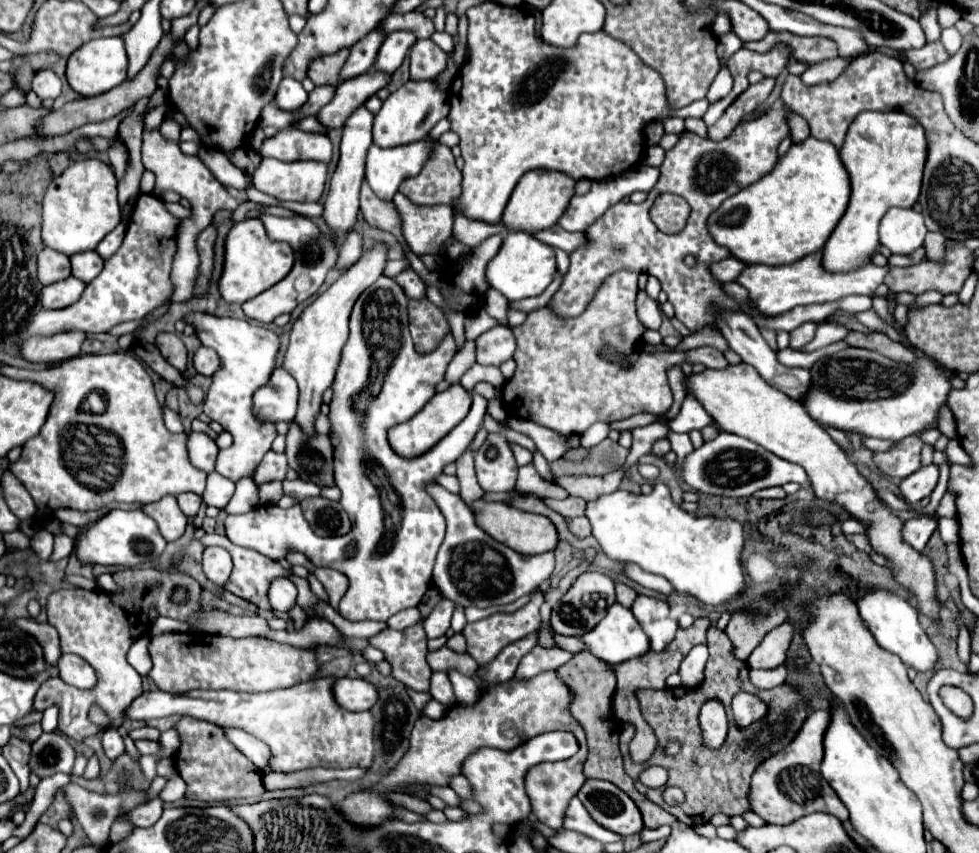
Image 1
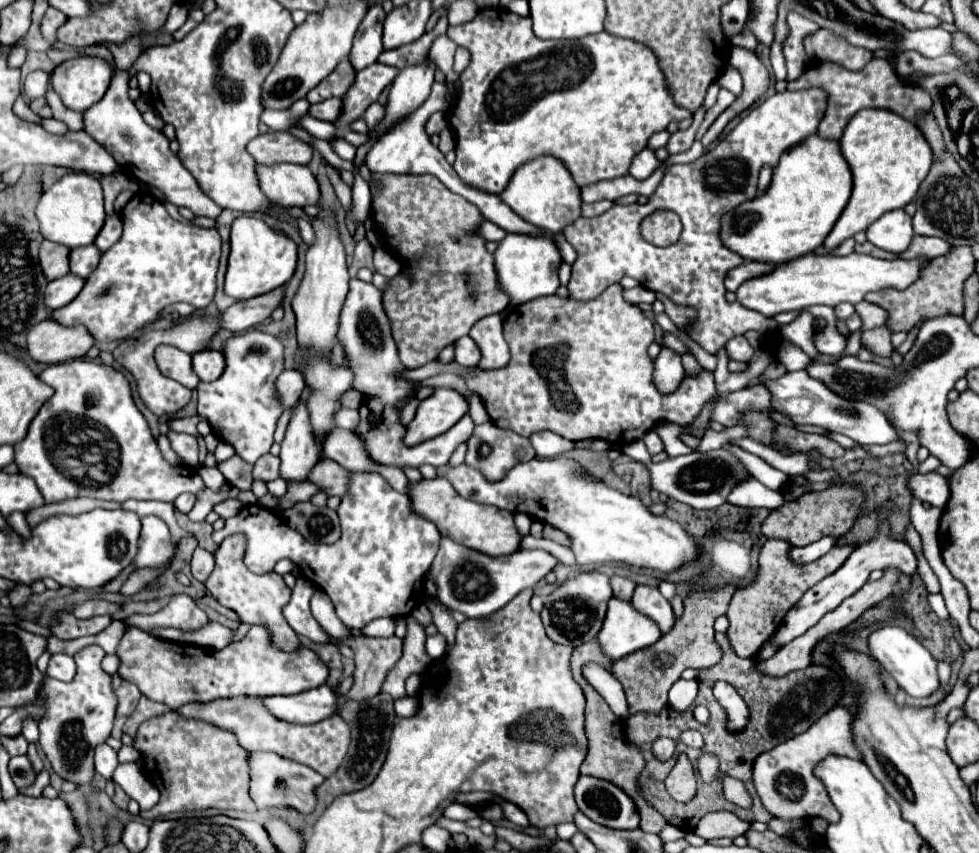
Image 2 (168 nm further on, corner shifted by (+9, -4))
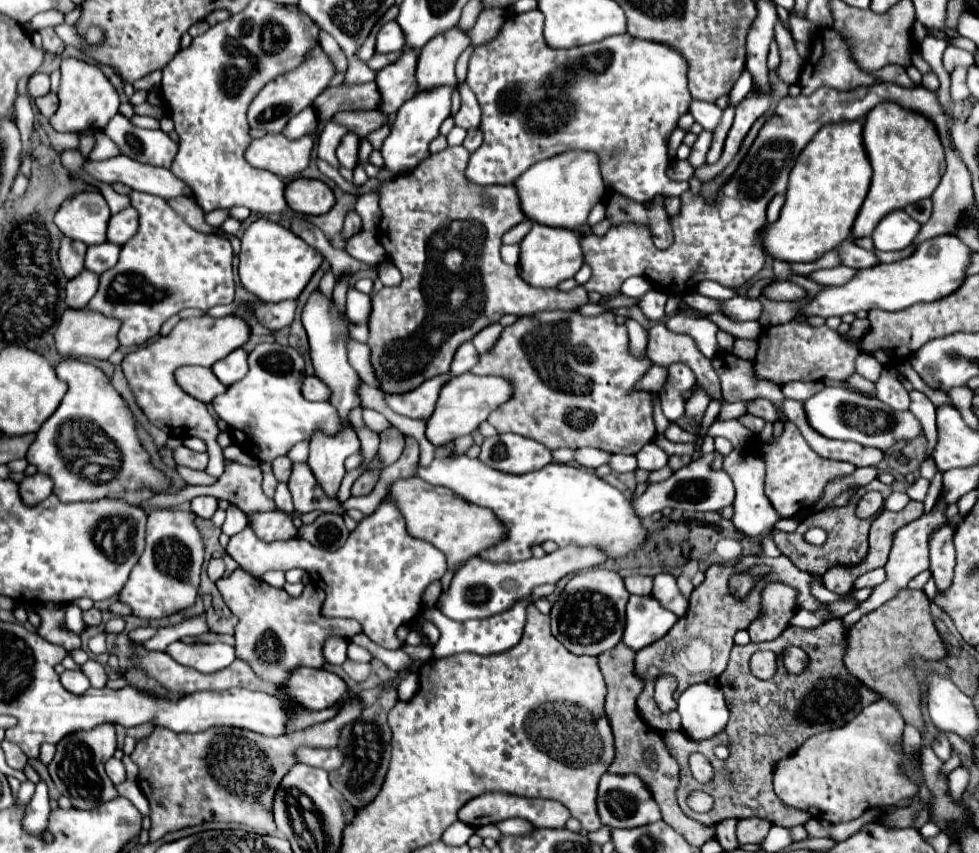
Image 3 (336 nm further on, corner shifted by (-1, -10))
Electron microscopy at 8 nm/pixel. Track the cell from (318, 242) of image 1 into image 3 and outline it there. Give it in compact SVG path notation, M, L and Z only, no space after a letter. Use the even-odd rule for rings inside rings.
M237 315L227 317L191 317L181 319L175 329L167 337L157 337L155 341L139 347L137 351L131 351L125 355L121 367L125 373L125 379L135 395L137 405L147 415L147 419L157 427L167 427L169 435L173 437L199 437L209 447L209 465L207 473L213 477L221 477L225 465L221 447L217 445L217 421L209 415L205 403L185 393L173 379L173 373L181 365L201 365L211 367L215 361L227 357L233 349L243 347L243 343L249 339L251 329L247 319Z

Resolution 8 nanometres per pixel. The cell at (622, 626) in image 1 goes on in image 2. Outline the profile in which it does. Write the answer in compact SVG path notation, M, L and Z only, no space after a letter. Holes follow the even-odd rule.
M613 597L597 639L603 647L603 653L617 661L637 649L653 645L659 637L661 631L655 621L647 619L647 615L641 611L635 611L631 601Z

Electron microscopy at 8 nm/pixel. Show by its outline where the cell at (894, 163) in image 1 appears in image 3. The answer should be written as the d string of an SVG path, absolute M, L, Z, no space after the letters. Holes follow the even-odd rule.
M877 105L863 123L863 145L873 167L871 189L861 205L861 211L851 229L853 239L873 233L875 225L891 211L905 209L911 203L931 197L941 173L945 173L945 155L937 131L925 117L909 113L899 105Z

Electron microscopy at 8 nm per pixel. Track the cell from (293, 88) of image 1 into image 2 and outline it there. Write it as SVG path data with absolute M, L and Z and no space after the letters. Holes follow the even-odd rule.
M305 115L305 117L299 121L299 125L301 125L307 133L311 133L313 137L323 139L323 141L331 141L331 139L335 139L335 137L337 137L337 133L335 133L337 129L335 129L335 125L333 125L333 123L313 119L311 115Z

